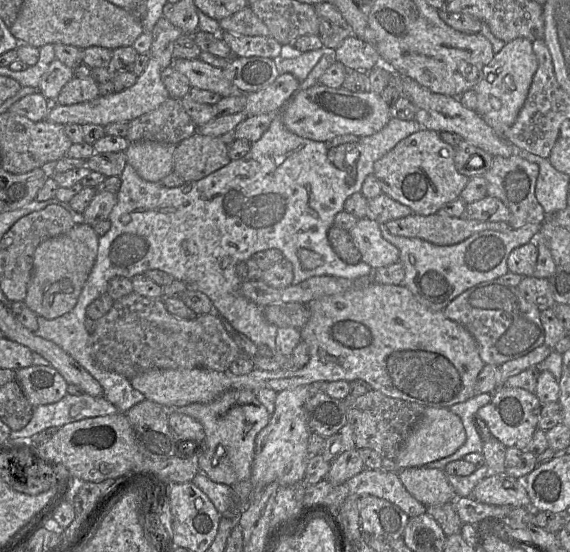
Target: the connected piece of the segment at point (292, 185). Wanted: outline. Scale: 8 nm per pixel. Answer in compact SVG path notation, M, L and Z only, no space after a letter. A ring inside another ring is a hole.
M282 109L273 113L268 129L255 142L249 152L240 159L231 160L227 165L205 178L186 182L179 187L169 188L161 182L142 179L127 163L120 175L121 187L117 192L117 203L109 214L109 231L99 237L97 256L90 274L81 290L74 308L51 320L37 315L37 336L50 340L71 355L103 389L103 397L115 405L118 411L126 413L131 407L143 401L145 396L134 389L128 378L112 371L101 369L90 354L90 334L95 330L95 321L86 316L86 308L96 298L106 293L109 281L122 276L132 278L148 270L161 270L174 279L184 282L192 290L198 290L209 297L214 311L226 319L236 330L246 335L257 346L265 344L275 353L281 353L276 345L278 327L269 323L263 308L244 297L240 292L242 280L236 274L236 265L246 261L255 252L270 248L279 249L293 266L293 284L318 275L334 275L355 279L373 274L367 263L355 264L343 261L328 240L328 230L334 223L335 215L344 209L348 196L361 190L367 175L373 174L374 162L385 155L400 140L422 129L416 120L403 120L393 115L387 124L376 133L358 139L359 156L352 167L338 168L327 157L327 143L301 137L288 130L282 120ZM300 248L308 248L323 257L323 264L306 269L298 257Z

